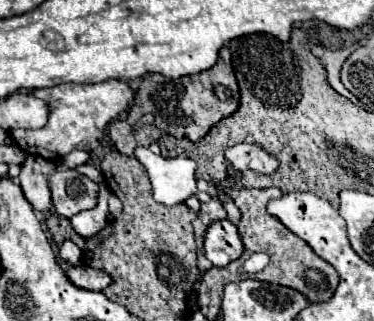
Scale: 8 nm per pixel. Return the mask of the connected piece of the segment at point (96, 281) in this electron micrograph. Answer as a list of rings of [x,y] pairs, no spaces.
[[[75,266],[71,270],[67,270],[67,278],[79,286],[79,288],[85,288],[85,290],[93,290],[93,292],[101,292],[103,288],[107,288],[111,284],[111,278],[101,272],[101,270],[93,270],[89,266]]]

